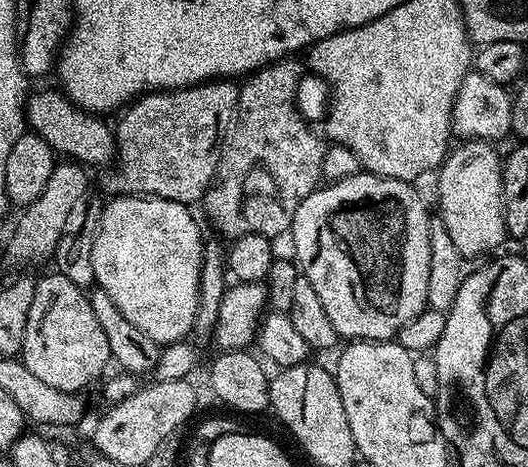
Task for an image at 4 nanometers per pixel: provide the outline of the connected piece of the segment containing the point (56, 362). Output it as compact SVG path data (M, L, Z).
M58 274L38 277L33 306L29 306L29 322L25 322L21 359L29 374L41 378L45 386L62 392L82 393L83 388L108 371L107 364L112 363L109 341L97 323L97 314L93 314L93 306L84 289Z

